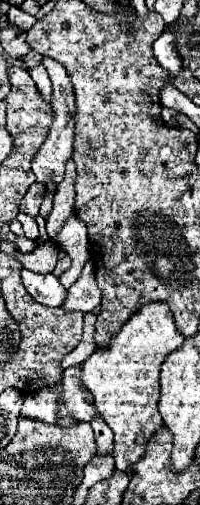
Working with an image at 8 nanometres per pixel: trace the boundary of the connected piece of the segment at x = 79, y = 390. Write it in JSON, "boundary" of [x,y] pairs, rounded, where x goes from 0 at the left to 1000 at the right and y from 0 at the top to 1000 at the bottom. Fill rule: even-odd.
{"boundary":[[[400,723],[340,727],[320,735],[320,750],[300,762],[300,786],[380,834],[460,834],[490,822],[490,814],[430,790],[430,766],[400,754],[400,735],[410,735]]]}

